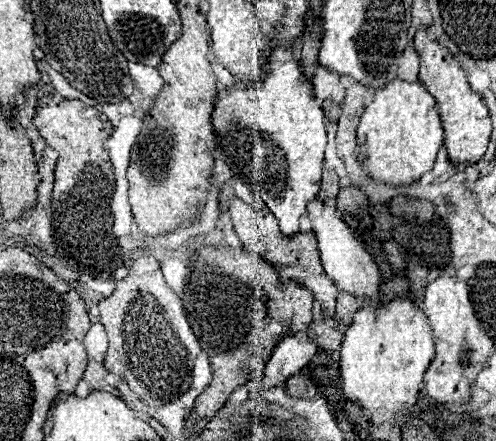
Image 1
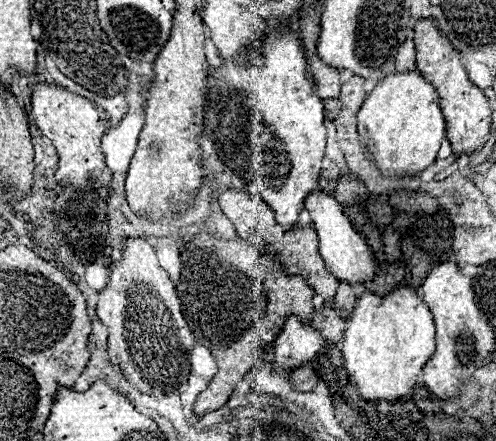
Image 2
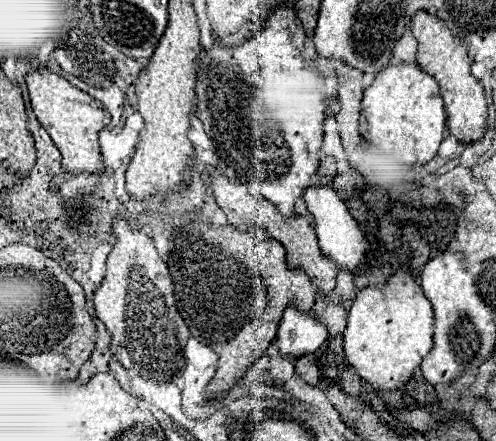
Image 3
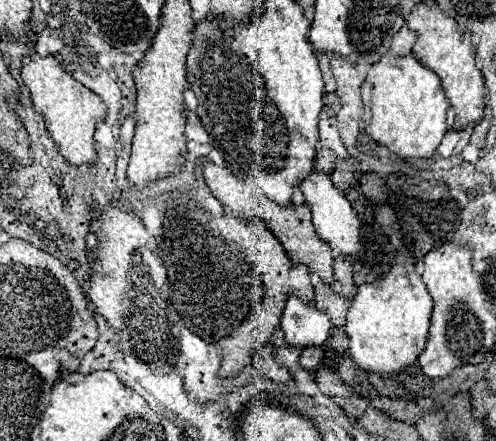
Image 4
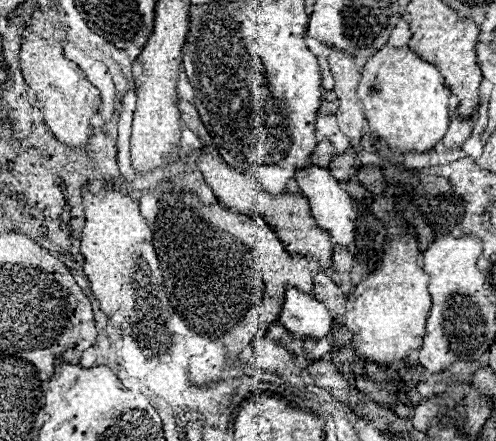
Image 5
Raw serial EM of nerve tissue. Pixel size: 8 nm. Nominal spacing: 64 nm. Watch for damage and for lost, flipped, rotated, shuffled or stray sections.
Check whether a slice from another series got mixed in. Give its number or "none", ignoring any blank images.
none

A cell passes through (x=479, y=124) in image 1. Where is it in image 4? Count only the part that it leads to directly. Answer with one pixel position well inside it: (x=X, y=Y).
(x=440, y=44)

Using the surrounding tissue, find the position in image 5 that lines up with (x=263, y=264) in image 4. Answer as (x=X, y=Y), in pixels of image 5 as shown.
(x=263, y=264)

